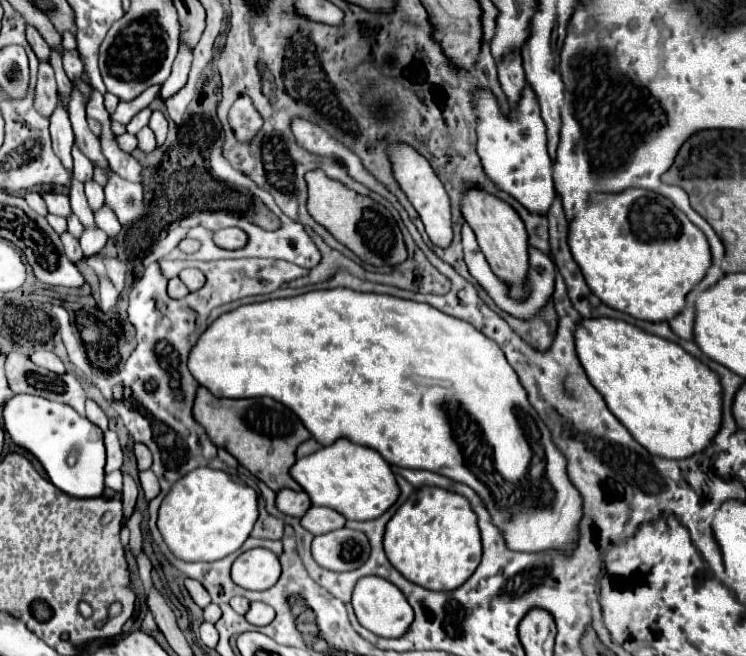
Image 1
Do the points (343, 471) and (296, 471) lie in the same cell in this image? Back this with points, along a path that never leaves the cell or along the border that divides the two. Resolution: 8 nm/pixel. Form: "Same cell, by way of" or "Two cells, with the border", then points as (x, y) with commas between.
Same cell, by way of (340, 468), (307, 466)

